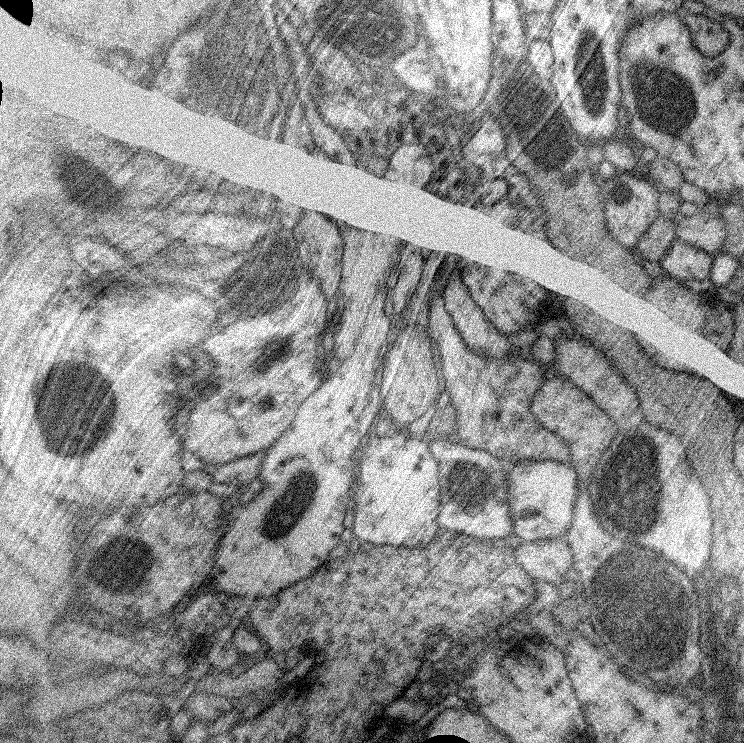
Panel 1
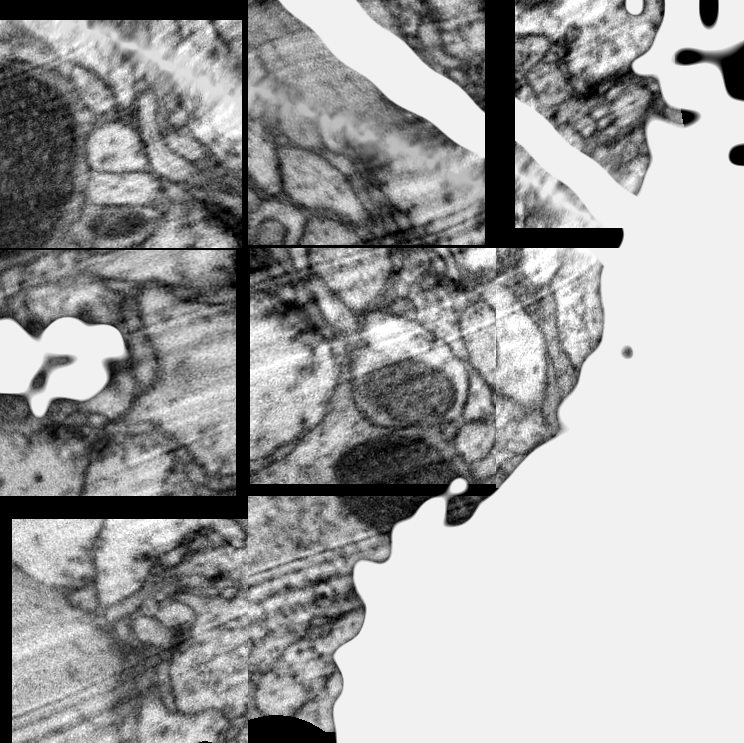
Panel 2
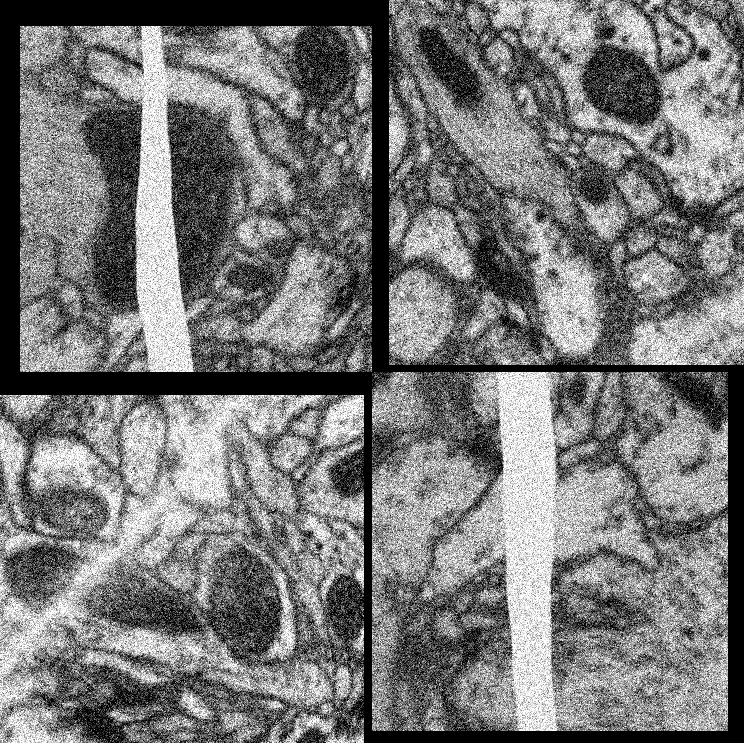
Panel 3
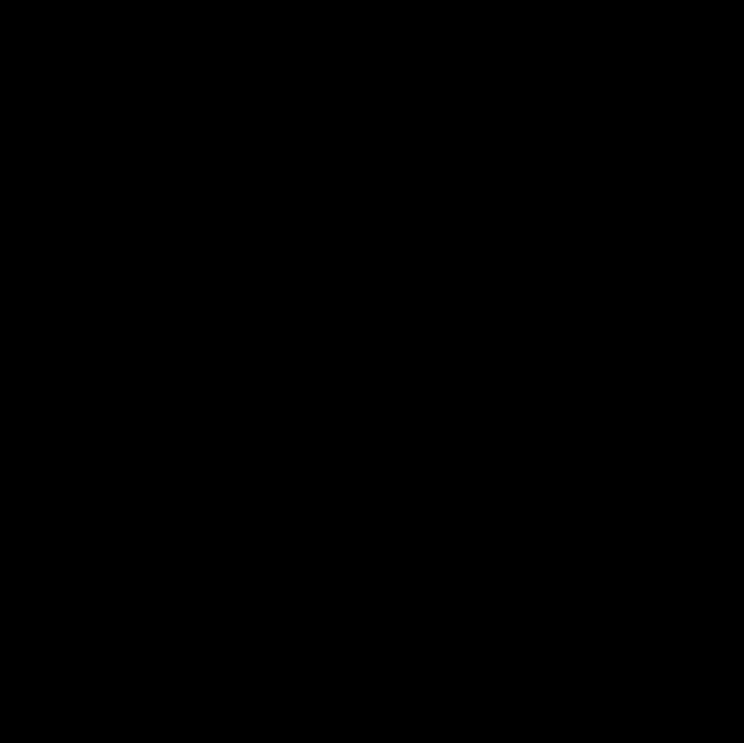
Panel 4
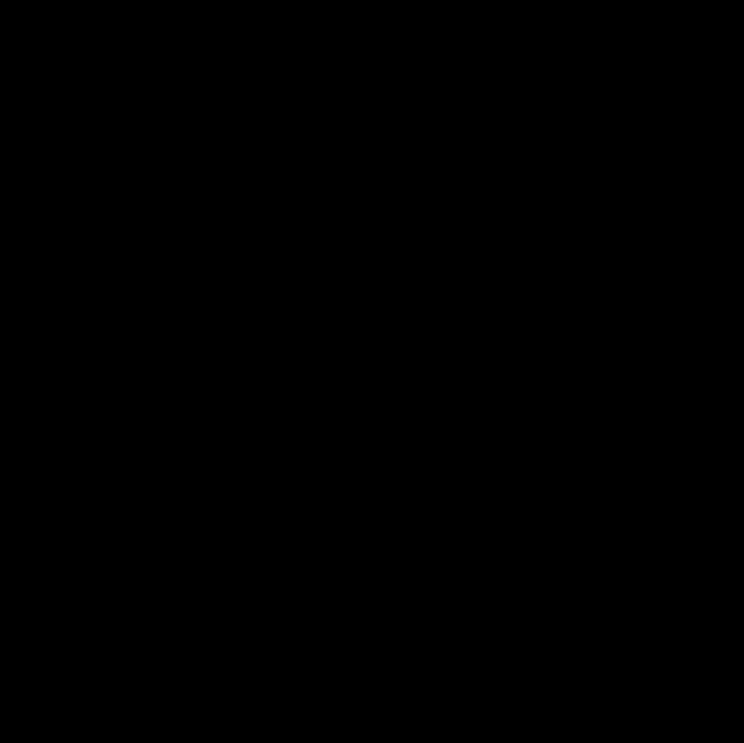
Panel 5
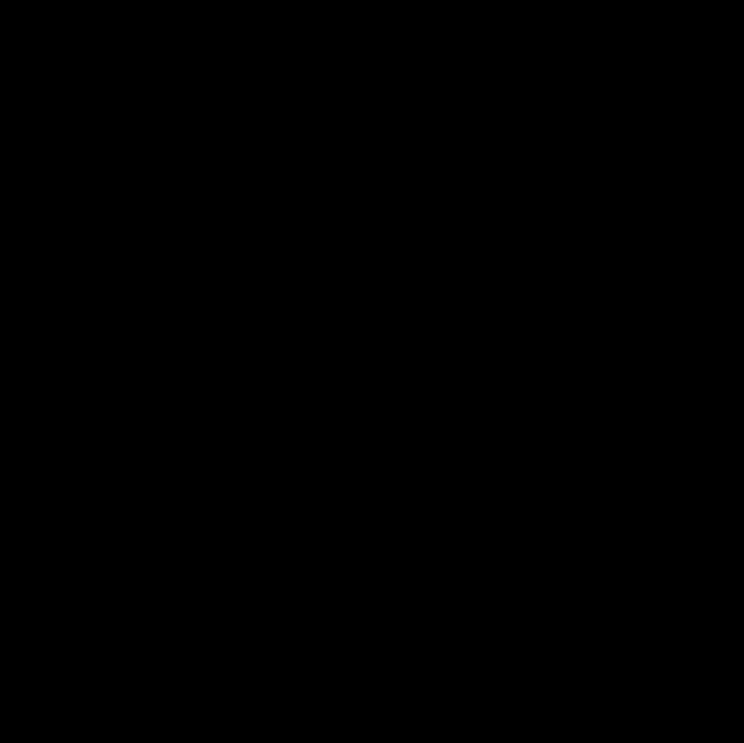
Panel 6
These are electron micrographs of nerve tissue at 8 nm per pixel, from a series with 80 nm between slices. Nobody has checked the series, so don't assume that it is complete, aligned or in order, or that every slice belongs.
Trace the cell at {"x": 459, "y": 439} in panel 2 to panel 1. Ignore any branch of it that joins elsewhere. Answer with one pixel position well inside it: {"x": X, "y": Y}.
{"x": 546, "y": 561}

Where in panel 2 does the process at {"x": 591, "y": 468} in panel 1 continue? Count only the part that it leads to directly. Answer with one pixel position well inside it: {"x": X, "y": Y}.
{"x": 486, "y": 333}

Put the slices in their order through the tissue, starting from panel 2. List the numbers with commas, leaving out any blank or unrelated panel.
2, 3, 1

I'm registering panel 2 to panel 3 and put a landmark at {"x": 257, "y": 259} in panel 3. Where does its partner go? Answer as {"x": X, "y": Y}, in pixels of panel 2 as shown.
{"x": 104, "y": 208}

